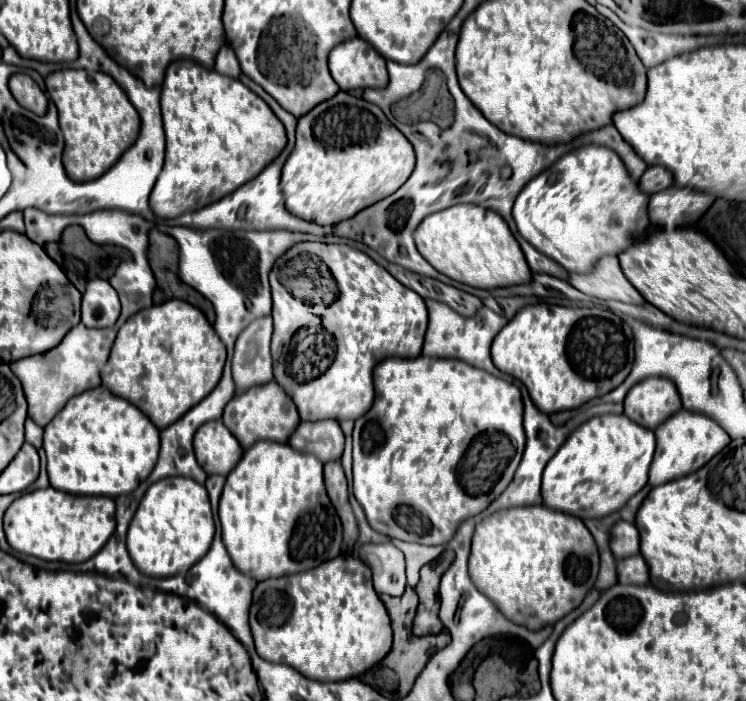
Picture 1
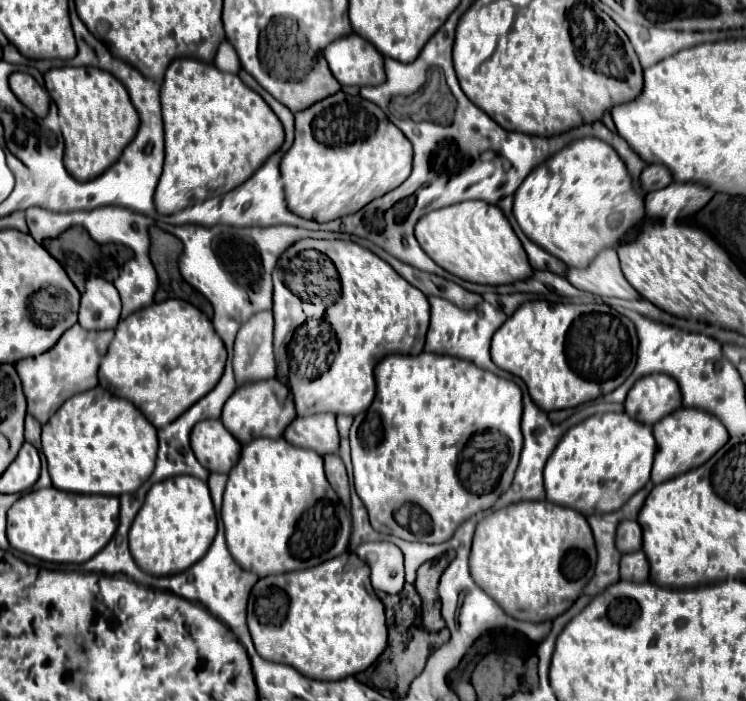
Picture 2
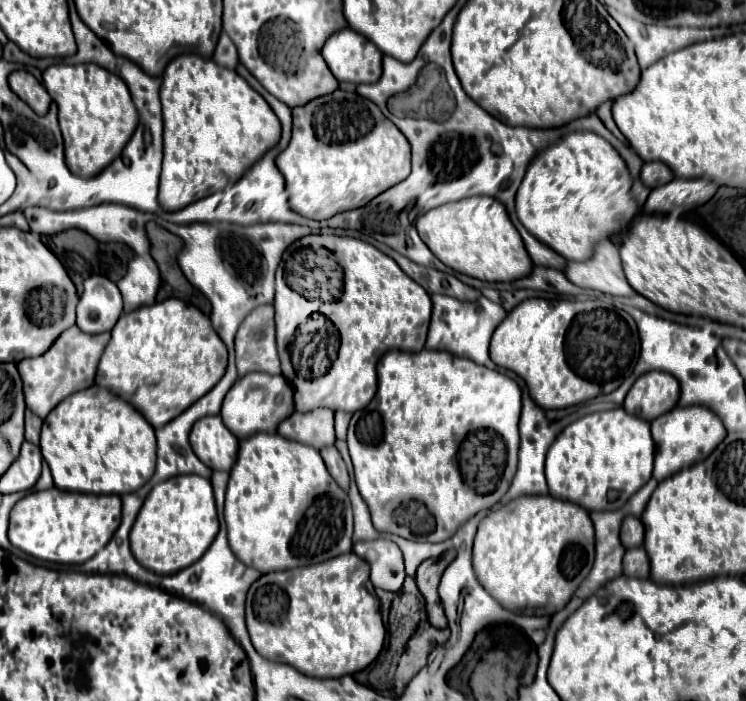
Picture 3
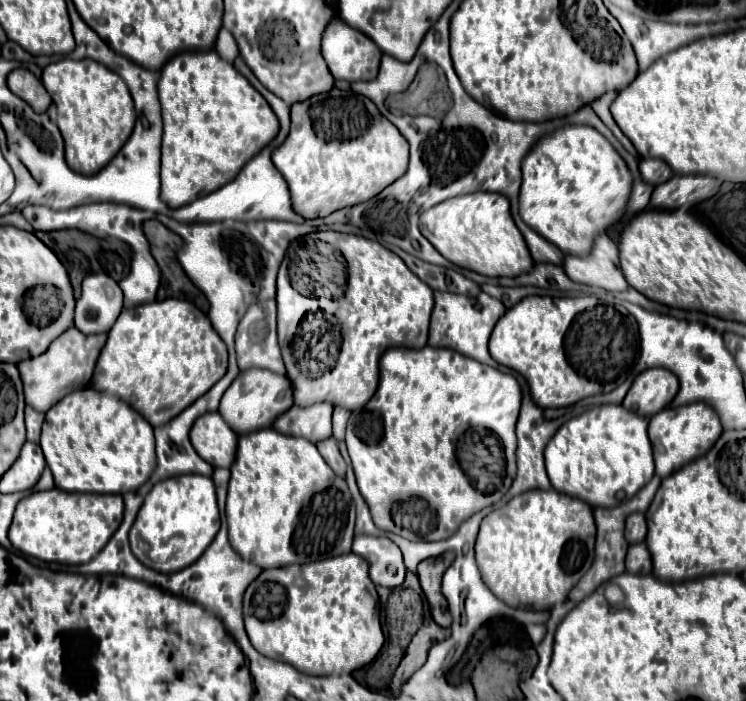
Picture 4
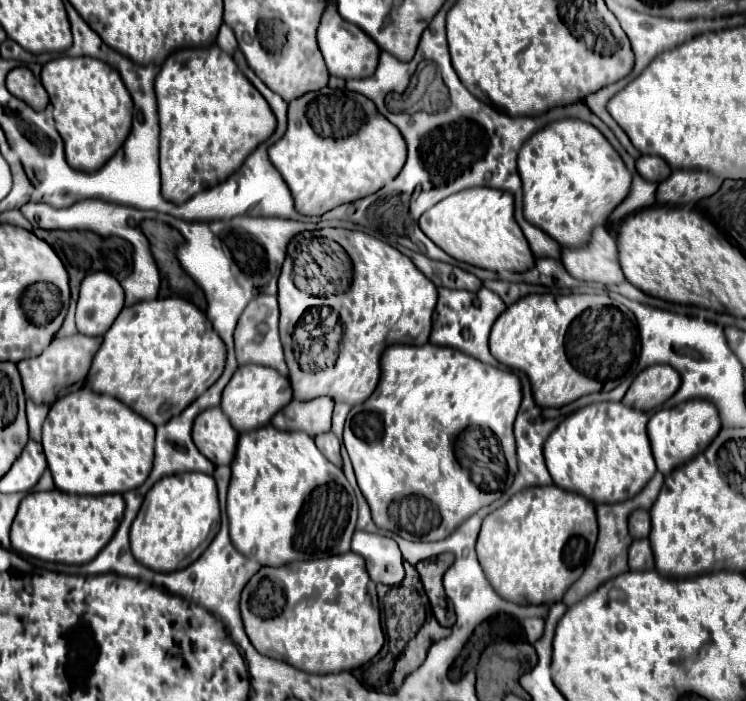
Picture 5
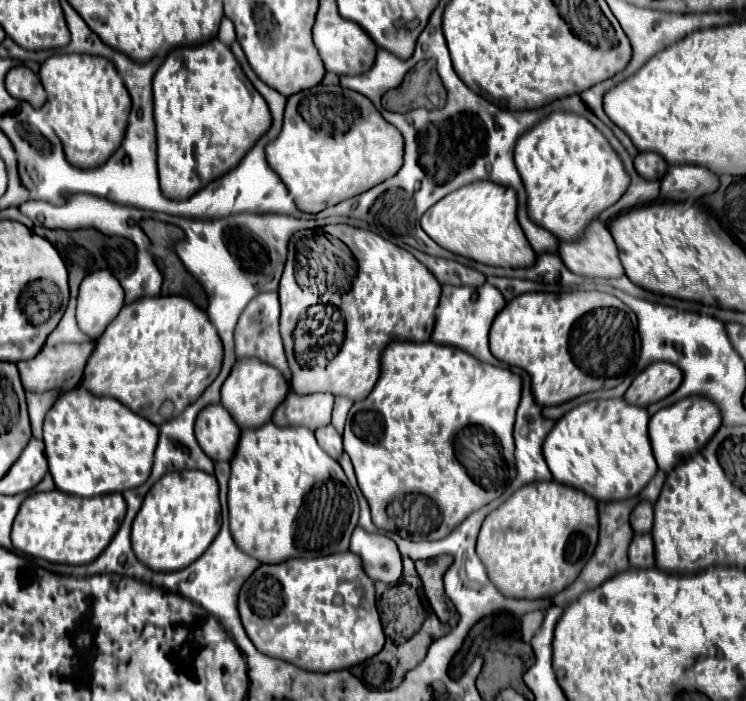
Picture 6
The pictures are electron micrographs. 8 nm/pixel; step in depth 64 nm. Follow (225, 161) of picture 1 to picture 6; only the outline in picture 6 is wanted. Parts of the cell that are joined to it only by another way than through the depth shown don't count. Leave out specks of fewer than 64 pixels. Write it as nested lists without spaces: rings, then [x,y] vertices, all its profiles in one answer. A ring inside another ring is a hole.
[[[220,38],[198,46],[174,48],[156,70],[152,90],[158,140],[158,176],[166,198],[190,198],[210,180],[226,174],[240,162],[240,158],[244,158],[246,150],[252,148],[252,144],[268,130],[272,122],[268,104],[260,98],[260,94],[256,94],[256,88],[248,82],[248,78],[244,78],[232,50],[228,50]]]

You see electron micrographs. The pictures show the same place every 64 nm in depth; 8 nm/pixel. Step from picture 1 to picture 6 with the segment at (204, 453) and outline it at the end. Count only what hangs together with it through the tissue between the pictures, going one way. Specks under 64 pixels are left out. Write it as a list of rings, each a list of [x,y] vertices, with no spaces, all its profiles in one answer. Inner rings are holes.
[[[210,404],[204,410],[200,410],[194,430],[202,450],[214,462],[232,460],[242,430],[222,404]]]

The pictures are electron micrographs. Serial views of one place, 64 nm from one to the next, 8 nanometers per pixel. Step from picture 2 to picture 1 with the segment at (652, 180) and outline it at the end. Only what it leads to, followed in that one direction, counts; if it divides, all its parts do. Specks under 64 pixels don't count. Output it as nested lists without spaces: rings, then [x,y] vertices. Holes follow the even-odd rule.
[[[648,166],[640,178],[640,190],[646,194],[656,194],[672,186],[672,174],[664,166]]]

